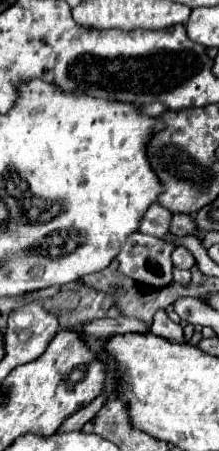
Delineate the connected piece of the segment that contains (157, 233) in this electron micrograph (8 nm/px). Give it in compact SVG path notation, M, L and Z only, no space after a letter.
M153 203L147 209L147 215L143 217L143 223L139 225L139 231L147 233L147 235L153 235L153 237L163 237L169 231L169 219L171 219L171 211L167 211L159 203Z

